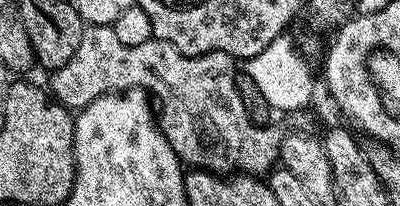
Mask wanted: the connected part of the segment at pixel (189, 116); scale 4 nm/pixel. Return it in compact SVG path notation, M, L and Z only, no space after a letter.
M95 24L83 31L80 50L76 50L76 54L72 54L72 58L68 58L64 66L53 69L51 76L54 77L48 83L48 88L58 103L65 104L71 110L84 109L93 100L109 92L139 86L151 93L154 91L162 103L156 108L156 123L183 165L199 166L219 174L230 174L234 171L240 174L266 174L279 163L283 133L274 128L257 128L250 121L250 112L242 101L242 92L238 89L237 78L234 77L234 64L236 65L235 57L227 52L205 52L203 56L186 56L168 42L157 38L140 46L124 46L124 42L116 38L113 27Z

